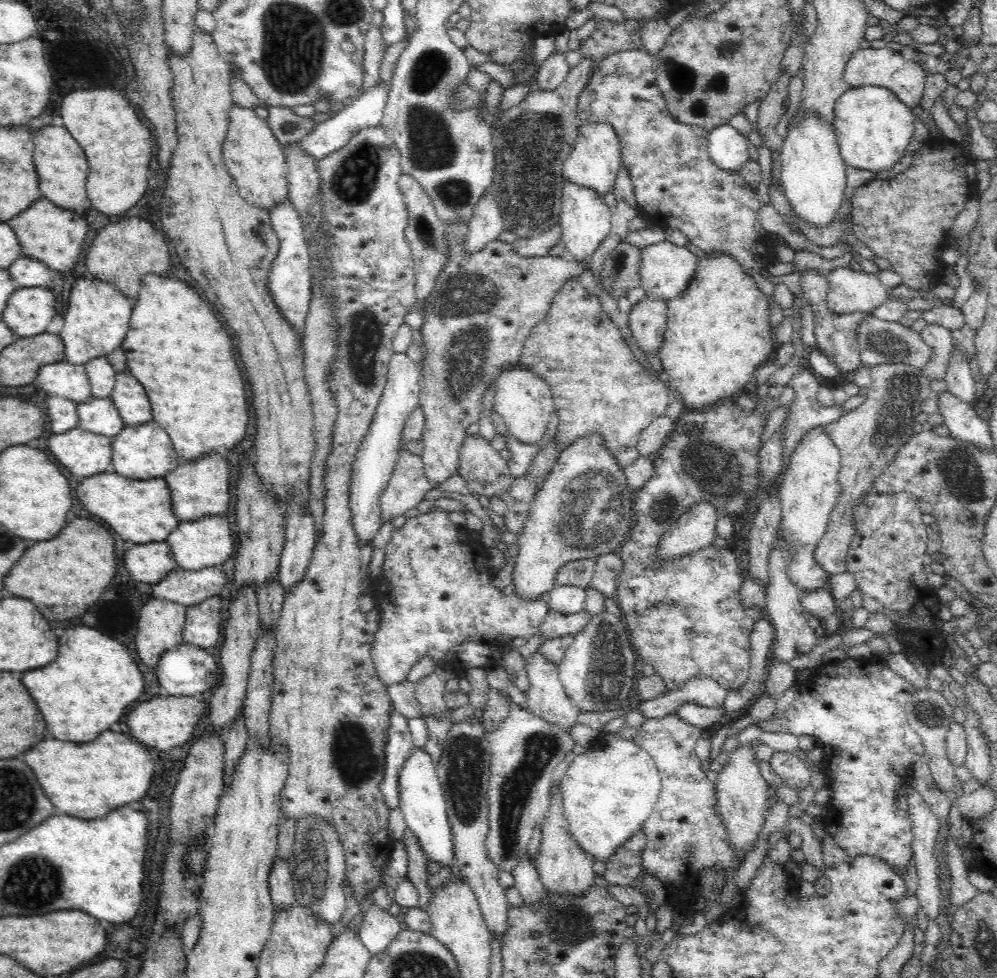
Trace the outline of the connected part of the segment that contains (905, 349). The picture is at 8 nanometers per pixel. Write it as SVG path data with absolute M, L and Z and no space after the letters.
M872 314L865 317L865 320L857 327L856 342L859 344L861 362L864 366L876 366L876 364L909 364L912 367L924 368L924 364L932 357L932 348L924 343L920 333L915 332L911 327L905 328L900 323L892 323L879 320Z

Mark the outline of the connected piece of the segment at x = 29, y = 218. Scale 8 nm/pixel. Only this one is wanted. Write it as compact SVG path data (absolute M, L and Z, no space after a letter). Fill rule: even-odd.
M40 198L20 215L6 220L20 244L21 255L46 264L52 270L66 272L72 270L82 252L86 238L86 219L82 220L74 211L59 208L47 199Z

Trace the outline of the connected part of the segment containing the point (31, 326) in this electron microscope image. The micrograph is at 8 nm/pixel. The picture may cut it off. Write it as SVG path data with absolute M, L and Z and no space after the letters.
M15 288L1 313L16 339L42 334L56 316L56 301L50 288Z

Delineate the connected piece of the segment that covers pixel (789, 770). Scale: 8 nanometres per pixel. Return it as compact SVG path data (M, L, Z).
M774 754L769 759L769 765L775 775L782 778L782 783L789 789L799 793L810 786L811 769L803 764L798 754Z

